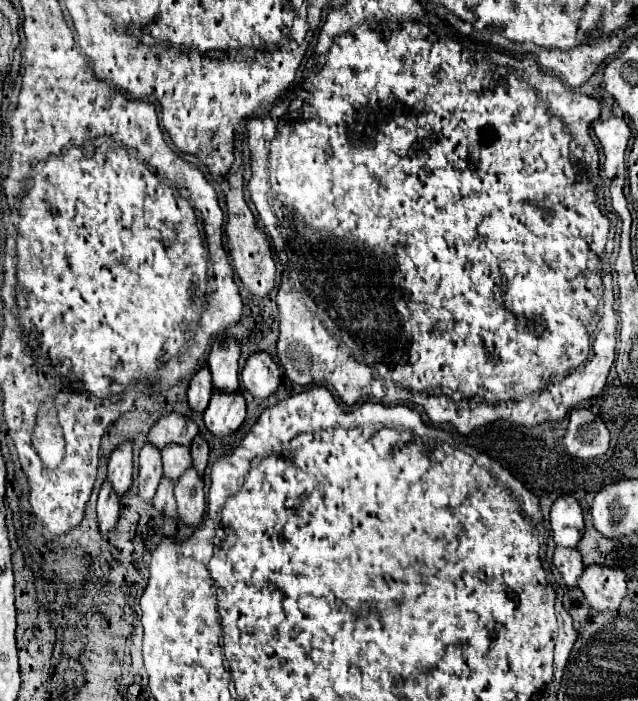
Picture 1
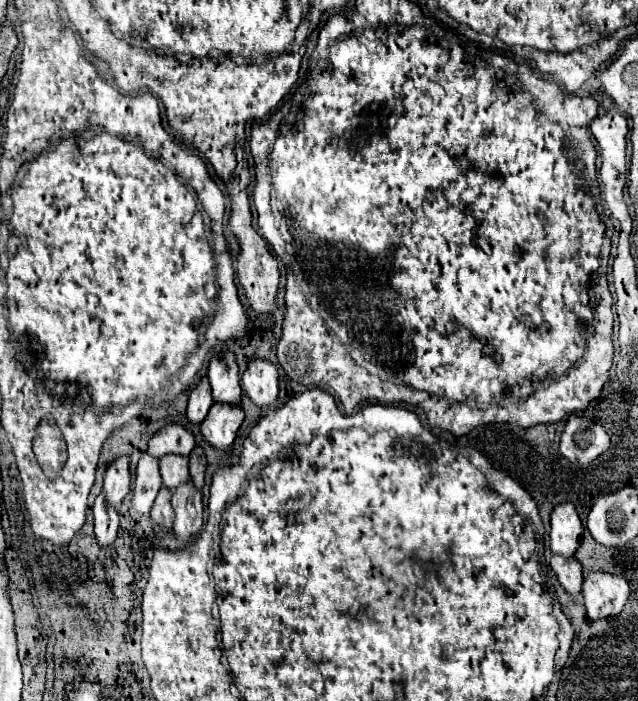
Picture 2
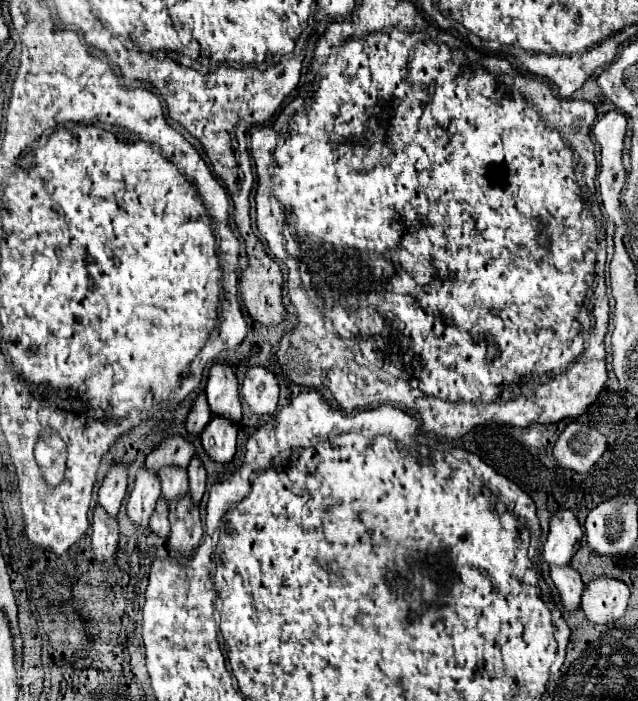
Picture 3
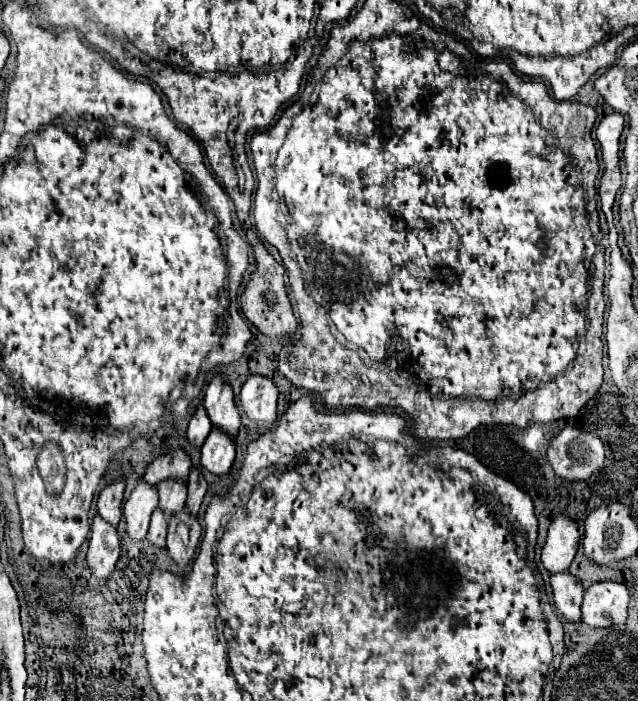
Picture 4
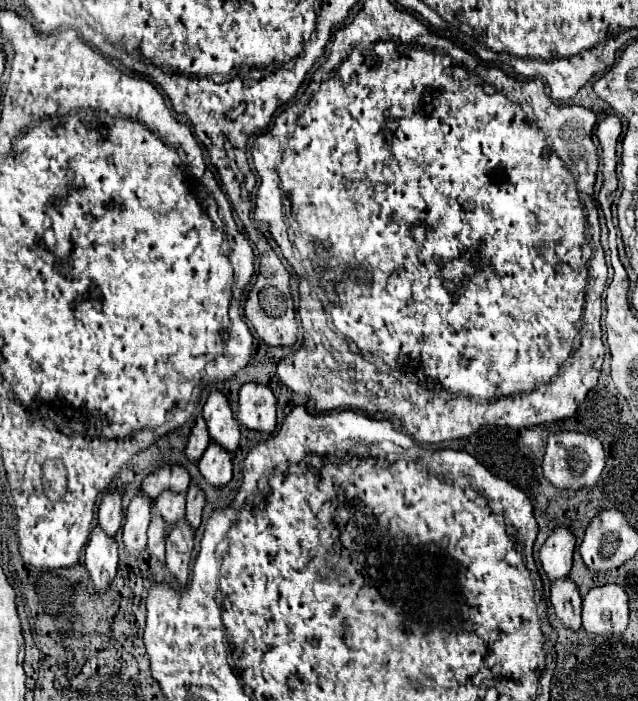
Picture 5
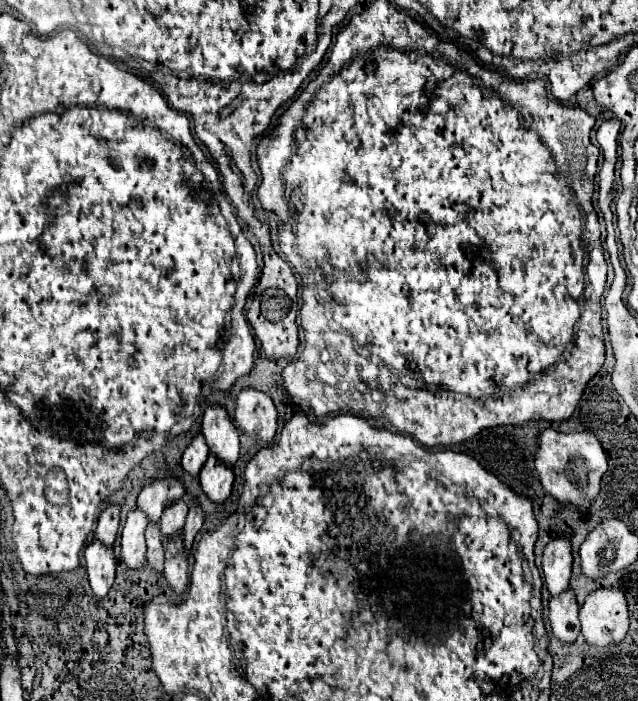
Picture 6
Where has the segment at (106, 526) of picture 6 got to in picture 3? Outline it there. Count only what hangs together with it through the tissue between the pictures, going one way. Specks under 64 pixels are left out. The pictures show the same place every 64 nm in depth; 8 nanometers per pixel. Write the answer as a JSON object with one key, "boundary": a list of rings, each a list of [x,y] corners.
{"boundary":[[[112,466],[108,476],[104,478],[100,490],[98,490],[98,504],[112,518],[118,516],[118,510],[120,510],[122,500],[126,496],[126,484],[128,484],[126,468],[124,466]]]}

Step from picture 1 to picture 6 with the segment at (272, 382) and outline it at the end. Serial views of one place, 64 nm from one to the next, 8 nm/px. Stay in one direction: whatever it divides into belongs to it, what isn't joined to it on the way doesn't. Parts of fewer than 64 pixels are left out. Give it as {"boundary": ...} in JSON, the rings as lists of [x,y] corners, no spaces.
{"boundary":[[[242,390],[236,398],[236,426],[248,436],[256,436],[264,444],[272,444],[276,436],[278,412],[268,394],[258,390]]]}

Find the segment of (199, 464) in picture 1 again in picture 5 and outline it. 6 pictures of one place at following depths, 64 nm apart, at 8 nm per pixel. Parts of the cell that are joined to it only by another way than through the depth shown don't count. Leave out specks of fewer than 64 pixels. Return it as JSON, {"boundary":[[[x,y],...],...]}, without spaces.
{"boundary":[[[190,484],[188,492],[186,492],[186,520],[192,526],[192,530],[198,530],[200,522],[202,522],[202,508],[204,508],[204,492],[196,486]]]}

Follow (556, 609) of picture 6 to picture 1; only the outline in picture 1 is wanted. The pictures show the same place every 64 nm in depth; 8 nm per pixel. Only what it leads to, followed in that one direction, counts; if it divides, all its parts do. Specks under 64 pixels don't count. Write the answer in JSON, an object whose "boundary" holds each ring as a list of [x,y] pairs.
{"boundary":[[[556,548],[554,556],[552,556],[552,562],[558,568],[558,572],[562,574],[562,580],[566,582],[566,586],[576,588],[578,578],[584,572],[580,552],[578,550],[568,550],[568,548]]]}

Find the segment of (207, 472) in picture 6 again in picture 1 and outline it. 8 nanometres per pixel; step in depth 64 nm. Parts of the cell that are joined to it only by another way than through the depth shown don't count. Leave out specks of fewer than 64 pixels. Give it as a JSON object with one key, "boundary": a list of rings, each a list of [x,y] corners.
{"boundary":[[[214,390],[208,410],[204,412],[204,426],[212,436],[224,438],[234,434],[244,422],[244,418],[246,418],[246,402],[240,392],[222,394]]]}

